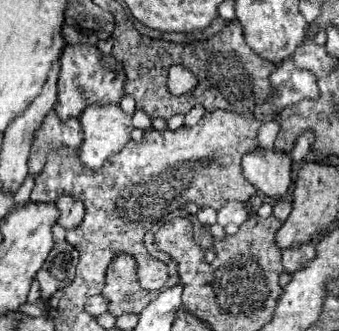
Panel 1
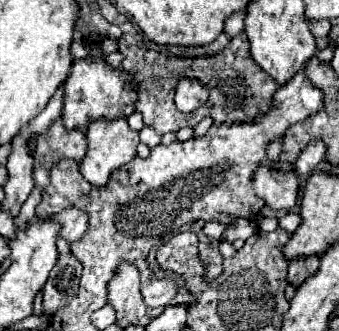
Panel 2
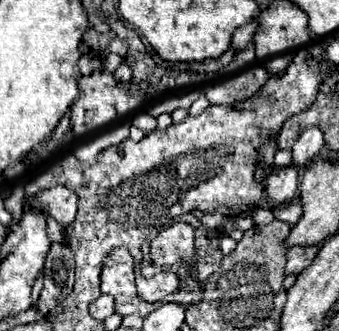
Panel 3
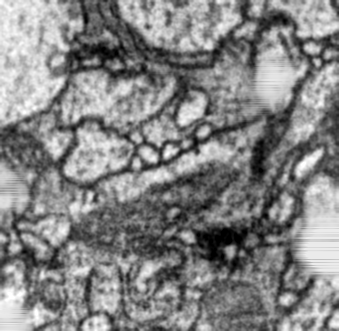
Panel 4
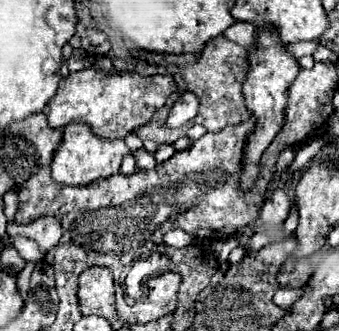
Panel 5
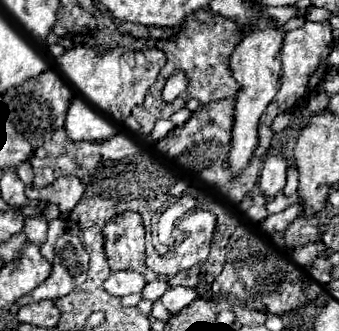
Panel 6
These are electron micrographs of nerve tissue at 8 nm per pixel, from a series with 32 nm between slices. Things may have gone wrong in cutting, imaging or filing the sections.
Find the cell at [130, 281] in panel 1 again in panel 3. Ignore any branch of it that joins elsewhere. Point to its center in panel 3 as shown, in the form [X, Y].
[117, 281]

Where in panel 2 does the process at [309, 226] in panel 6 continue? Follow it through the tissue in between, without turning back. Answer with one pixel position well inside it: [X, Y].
[299, 270]

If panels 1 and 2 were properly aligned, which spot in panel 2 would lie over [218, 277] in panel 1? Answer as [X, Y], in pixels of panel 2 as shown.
[223, 292]

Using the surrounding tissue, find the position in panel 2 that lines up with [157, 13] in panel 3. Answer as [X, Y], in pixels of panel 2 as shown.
[151, 0]

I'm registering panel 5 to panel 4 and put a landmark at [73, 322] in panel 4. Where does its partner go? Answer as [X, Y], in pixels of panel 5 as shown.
[66, 325]

